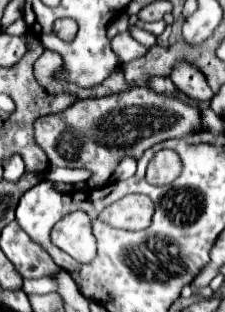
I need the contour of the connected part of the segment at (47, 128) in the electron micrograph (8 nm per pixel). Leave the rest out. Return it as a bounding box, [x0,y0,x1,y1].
[34,89,200,187]

